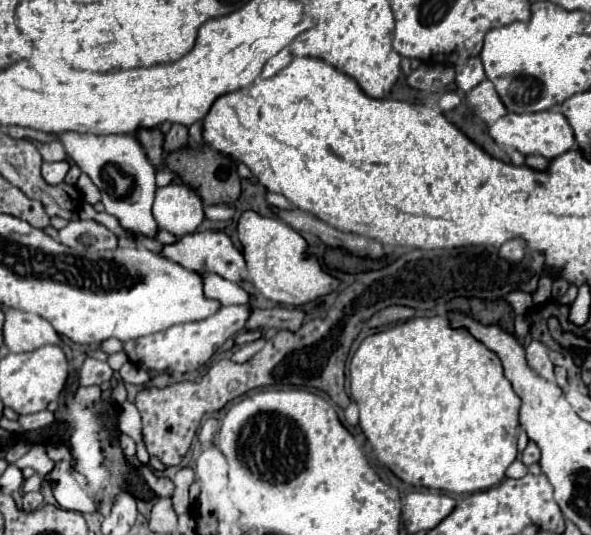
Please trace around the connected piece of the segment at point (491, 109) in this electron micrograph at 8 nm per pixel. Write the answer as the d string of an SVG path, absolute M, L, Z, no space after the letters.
M487 79L467 93L467 103L477 111L477 115L485 123L495 123L497 119L501 119L501 115L507 115L507 109L495 93L493 83Z

